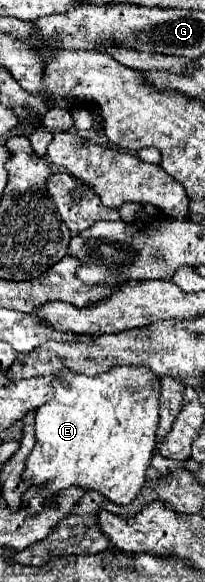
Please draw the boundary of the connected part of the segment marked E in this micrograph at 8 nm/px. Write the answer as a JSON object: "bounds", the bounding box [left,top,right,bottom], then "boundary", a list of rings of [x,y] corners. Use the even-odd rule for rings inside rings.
{"bounds":[22,367,160,515],"boundary":[[[112,367],[112,371],[100,377],[74,375],[64,371],[60,377],[56,377],[54,397],[36,411],[36,447],[30,453],[22,473],[22,481],[32,487],[42,487],[38,495],[28,499],[28,513],[36,515],[44,505],[54,507],[56,495],[68,487],[98,491],[116,505],[132,503],[144,485],[144,475],[150,467],[150,459],[156,447],[156,429],[160,421],[158,397],[160,383],[144,367]],[[62,379],[68,381],[70,387],[62,387]]]}

